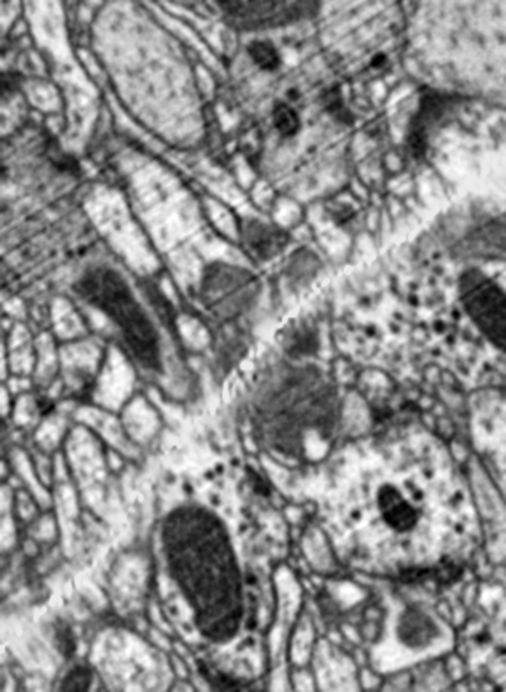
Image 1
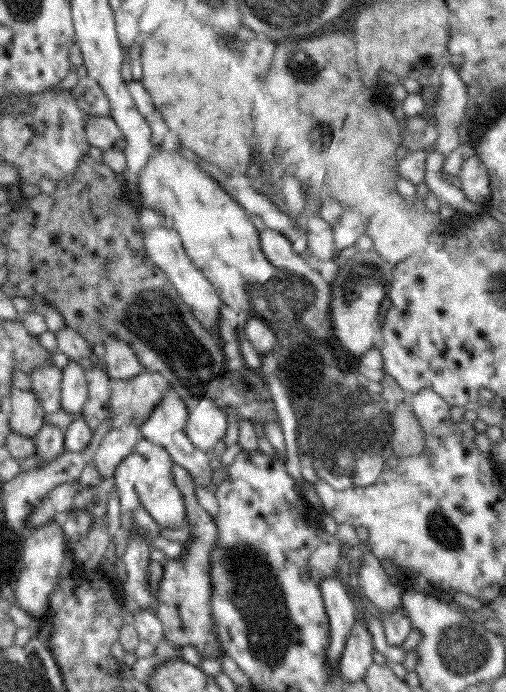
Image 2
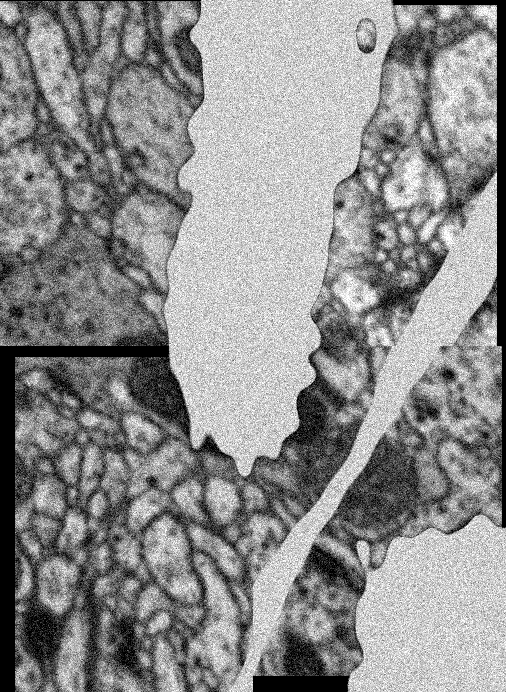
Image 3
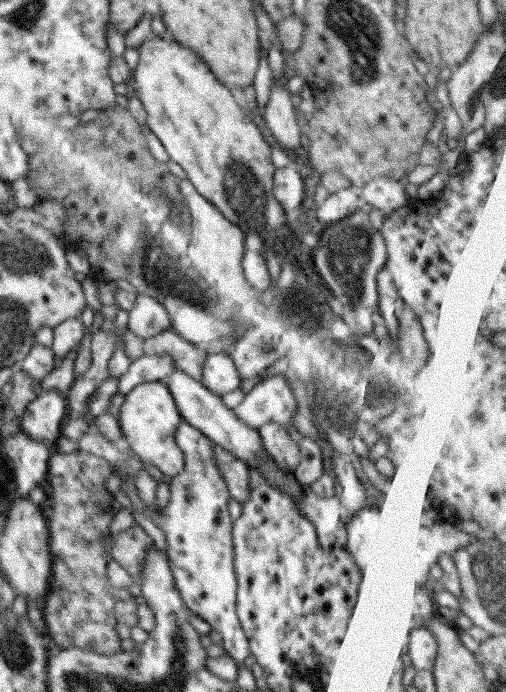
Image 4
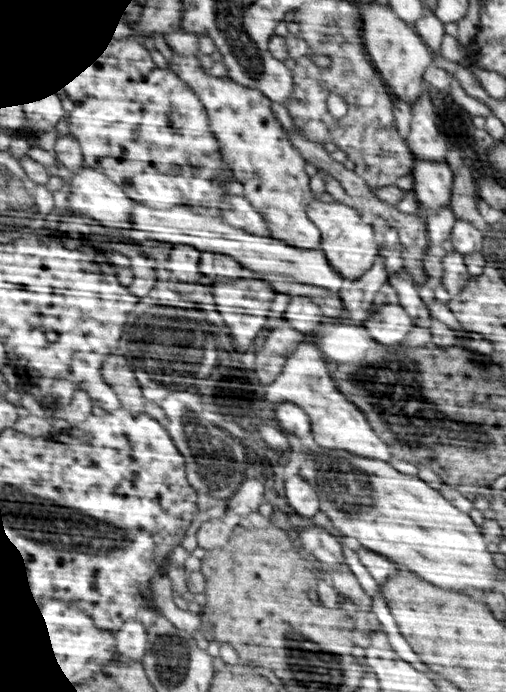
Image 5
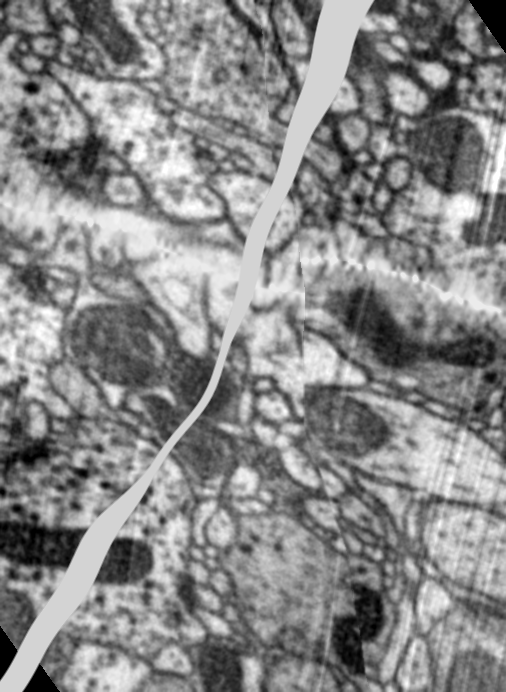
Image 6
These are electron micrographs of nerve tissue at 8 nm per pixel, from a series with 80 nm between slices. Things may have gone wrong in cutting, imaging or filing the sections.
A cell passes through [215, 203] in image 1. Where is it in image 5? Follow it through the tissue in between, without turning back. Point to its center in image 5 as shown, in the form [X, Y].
[301, 496]

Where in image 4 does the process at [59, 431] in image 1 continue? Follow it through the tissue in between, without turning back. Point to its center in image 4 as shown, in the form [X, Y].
[150, 368]

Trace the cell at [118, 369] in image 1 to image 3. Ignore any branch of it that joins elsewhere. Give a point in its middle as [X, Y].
[188, 495]

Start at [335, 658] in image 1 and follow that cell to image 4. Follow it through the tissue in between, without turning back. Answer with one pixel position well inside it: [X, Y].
[460, 685]

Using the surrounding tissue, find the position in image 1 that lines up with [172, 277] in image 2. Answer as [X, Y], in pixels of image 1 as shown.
[123, 246]

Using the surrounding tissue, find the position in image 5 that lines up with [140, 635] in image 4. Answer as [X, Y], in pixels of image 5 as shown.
[281, 35]

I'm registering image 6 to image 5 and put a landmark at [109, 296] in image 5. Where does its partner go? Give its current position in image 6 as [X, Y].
[42, 303]

